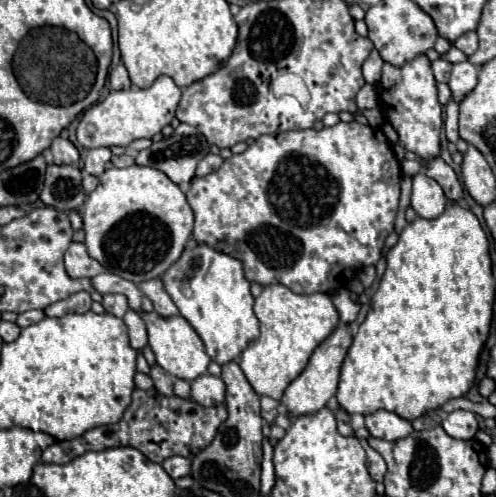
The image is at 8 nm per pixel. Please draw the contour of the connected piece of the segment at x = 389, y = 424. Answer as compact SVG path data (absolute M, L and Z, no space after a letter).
M377 410L373 414L367 414L365 416L365 428L369 430L369 434L373 438L389 440L389 442L401 440L413 432L413 428L407 420L399 418L393 412L387 412L387 410Z

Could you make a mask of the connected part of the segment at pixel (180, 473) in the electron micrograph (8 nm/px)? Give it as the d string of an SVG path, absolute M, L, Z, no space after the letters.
M171 456L171 458L167 458L167 460L163 462L165 472L167 472L173 480L183 478L183 476L189 476L189 466L191 466L189 460L183 458L183 456Z

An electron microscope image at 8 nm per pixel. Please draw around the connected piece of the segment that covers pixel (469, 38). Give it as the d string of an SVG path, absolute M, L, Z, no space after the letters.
M475 32L463 34L463 36L455 42L455 46L457 46L461 52L465 52L465 56L473 56L473 52L477 52L477 48L479 48L477 34L475 34Z

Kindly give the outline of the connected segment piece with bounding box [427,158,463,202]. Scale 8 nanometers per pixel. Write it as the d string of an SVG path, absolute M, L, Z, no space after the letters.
M435 158L435 160L427 162L427 176L433 178L443 188L449 202L461 202L463 200L463 188L459 184L457 174L441 158Z

